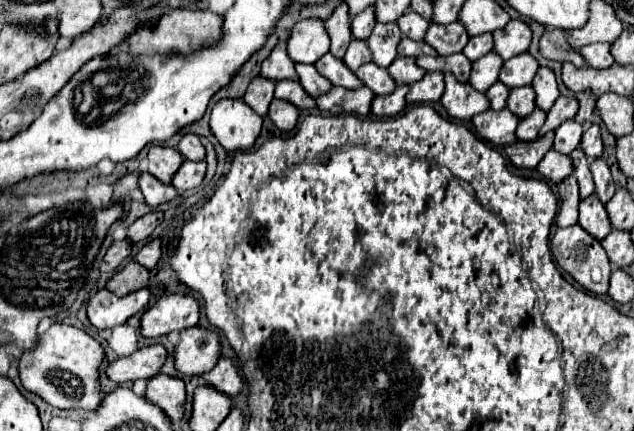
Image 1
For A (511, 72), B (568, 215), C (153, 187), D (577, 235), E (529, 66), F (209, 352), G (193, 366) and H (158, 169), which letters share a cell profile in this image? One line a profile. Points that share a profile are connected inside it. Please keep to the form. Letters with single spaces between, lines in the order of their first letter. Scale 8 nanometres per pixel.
A E
B
C
D
F G
H

